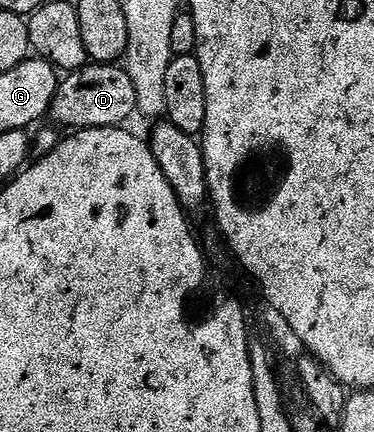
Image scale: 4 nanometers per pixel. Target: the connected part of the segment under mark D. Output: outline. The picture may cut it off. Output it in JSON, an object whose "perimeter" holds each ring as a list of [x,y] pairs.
{"perimeter":[[[86,63],[82,69],[72,70],[69,77],[60,82],[57,94],[53,100],[51,117],[54,117],[61,125],[66,125],[66,130],[78,129],[112,129],[126,124],[129,116],[137,113],[137,100],[135,99],[135,87],[131,87],[131,75],[117,63]]]}

